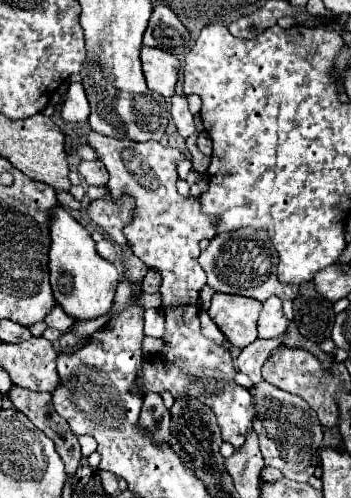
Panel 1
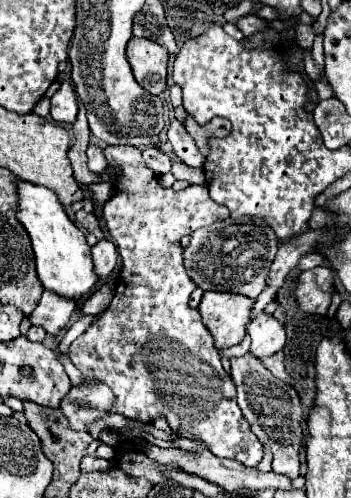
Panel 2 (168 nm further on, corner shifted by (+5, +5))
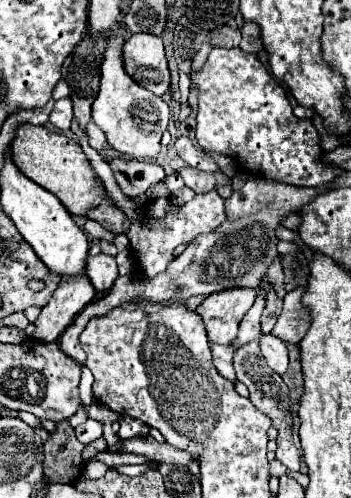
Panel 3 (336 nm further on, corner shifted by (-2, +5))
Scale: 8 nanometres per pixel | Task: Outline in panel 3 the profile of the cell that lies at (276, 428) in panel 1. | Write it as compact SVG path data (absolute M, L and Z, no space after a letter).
M249 341L247 345L239 347L235 351L235 357L233 357L233 365L235 365L235 373L237 373L237 379L241 383L247 385L249 389L249 399L251 403L261 411L265 413L267 417L271 417L273 421L273 427L279 431L277 435L277 459L287 465L289 471L299 471L299 463L301 463L301 457L299 457L299 451L293 443L293 419L291 419L291 411L289 411L289 389L287 385L283 383L283 379L277 375L277 373L271 373L271 369L267 369L267 363L263 361L263 355L261 355L261 349L259 349L259 341Z

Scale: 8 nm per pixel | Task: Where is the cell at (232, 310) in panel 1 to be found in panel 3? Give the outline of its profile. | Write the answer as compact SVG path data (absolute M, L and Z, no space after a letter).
M235 287L207 295L195 311L201 315L205 323L209 341L229 345L237 337L239 321L251 309L255 297L257 291L247 287Z

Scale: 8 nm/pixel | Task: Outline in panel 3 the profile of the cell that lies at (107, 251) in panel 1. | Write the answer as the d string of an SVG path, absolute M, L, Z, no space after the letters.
M103 253L87 259L87 271L85 273L87 273L89 281L93 283L95 291L101 295L111 291L111 287L115 285L115 279L119 277L115 259L109 255L103 255Z

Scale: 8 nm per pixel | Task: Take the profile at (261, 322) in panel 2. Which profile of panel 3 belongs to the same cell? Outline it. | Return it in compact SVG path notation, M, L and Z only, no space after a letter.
M263 335L259 339L259 345L261 345L261 351L263 351L263 357L267 361L267 365L283 375L289 367L289 357L287 357L287 345L283 345L283 341L279 341L277 337L271 337L271 335Z

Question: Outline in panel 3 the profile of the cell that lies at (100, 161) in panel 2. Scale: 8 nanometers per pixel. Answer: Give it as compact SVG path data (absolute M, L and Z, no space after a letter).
M89 121L87 123L87 137L89 137L89 145L93 147L93 149L97 149L97 151L101 151L103 147L105 147L105 135L103 135L103 131L93 123L93 121Z

